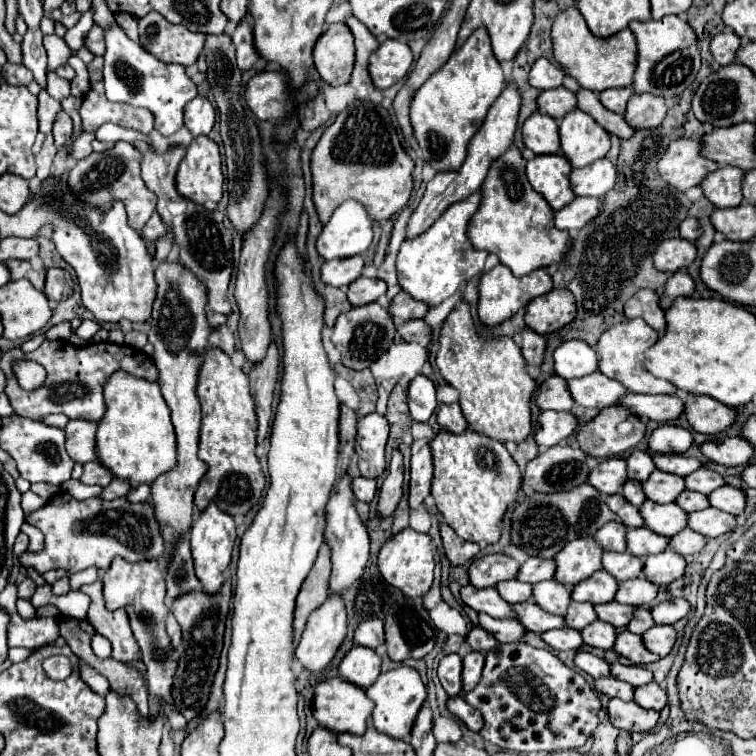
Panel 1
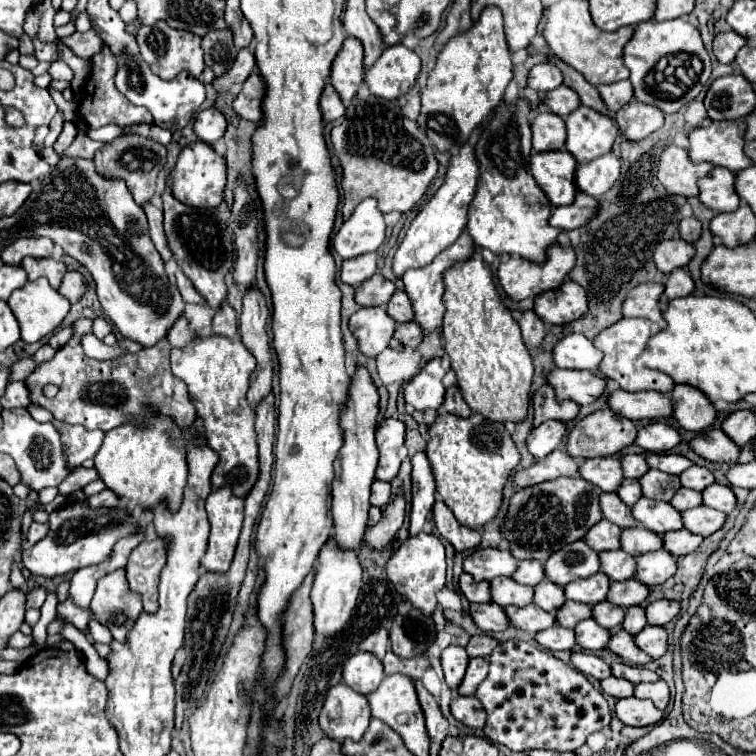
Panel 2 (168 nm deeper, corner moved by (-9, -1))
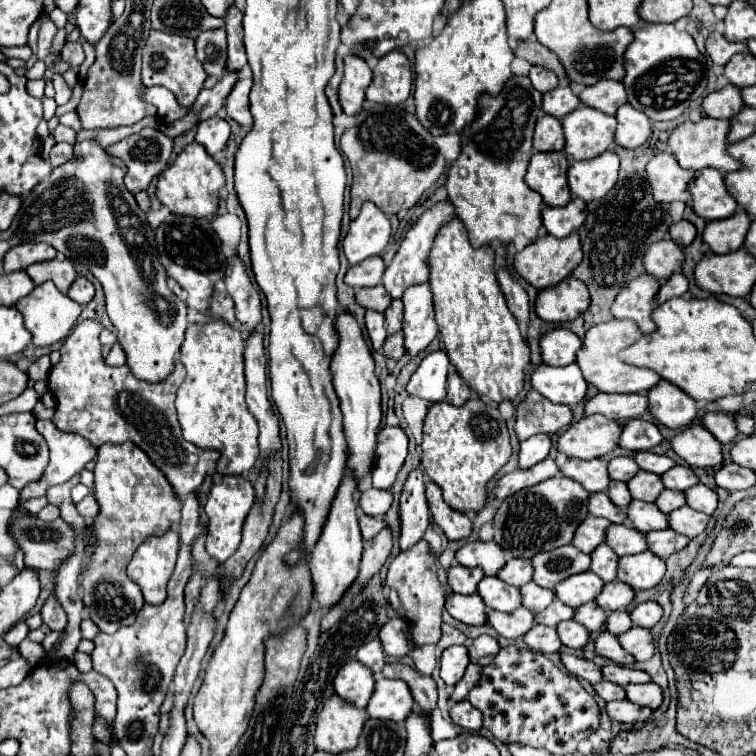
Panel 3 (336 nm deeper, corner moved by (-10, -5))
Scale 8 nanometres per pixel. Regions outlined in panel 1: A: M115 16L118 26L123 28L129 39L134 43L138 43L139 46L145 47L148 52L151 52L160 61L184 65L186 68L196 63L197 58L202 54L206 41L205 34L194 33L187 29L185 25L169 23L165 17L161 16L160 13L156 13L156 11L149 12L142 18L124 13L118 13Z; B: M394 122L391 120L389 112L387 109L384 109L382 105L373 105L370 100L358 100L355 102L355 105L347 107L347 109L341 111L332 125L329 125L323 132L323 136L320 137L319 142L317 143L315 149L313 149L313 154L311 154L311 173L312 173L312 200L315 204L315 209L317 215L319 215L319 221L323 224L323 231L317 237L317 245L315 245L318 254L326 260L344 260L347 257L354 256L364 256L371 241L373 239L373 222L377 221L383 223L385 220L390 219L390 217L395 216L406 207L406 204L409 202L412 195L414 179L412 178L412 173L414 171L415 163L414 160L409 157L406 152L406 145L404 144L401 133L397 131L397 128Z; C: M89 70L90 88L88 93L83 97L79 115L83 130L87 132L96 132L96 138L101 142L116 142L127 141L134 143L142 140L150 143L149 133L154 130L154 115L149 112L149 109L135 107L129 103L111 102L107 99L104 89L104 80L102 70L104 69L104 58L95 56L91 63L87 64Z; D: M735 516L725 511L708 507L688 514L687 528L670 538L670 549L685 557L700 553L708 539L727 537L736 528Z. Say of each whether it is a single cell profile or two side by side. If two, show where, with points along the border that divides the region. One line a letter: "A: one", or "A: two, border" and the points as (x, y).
A: two, border (138, 18), (138, 37), (142, 45)
B: two, border (372, 222), (362, 206), (356, 200), (349, 199), (345, 200), (323, 225)
C: two, border (96, 132), (105, 122), (112, 122), (147, 134)
D: two, border (688, 526), (701, 532), (708, 538)

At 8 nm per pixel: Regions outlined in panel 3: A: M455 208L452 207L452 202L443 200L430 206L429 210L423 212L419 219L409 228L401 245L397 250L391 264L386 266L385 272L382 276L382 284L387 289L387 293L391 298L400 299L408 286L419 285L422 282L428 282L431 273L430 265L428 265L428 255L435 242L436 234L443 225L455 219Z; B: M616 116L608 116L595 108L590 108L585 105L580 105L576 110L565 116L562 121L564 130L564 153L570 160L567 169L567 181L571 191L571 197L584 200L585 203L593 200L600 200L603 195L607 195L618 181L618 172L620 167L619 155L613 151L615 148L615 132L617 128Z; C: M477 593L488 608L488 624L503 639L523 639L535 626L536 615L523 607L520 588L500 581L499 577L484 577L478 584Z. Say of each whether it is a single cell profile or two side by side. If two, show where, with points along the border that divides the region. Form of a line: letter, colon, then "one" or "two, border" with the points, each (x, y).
A: one
B: two, border (612, 150), (606, 150), (596, 157), (586, 160), (572, 159), (570, 161)
C: two, border (522, 607), (517, 607), (510, 612), (488, 609)

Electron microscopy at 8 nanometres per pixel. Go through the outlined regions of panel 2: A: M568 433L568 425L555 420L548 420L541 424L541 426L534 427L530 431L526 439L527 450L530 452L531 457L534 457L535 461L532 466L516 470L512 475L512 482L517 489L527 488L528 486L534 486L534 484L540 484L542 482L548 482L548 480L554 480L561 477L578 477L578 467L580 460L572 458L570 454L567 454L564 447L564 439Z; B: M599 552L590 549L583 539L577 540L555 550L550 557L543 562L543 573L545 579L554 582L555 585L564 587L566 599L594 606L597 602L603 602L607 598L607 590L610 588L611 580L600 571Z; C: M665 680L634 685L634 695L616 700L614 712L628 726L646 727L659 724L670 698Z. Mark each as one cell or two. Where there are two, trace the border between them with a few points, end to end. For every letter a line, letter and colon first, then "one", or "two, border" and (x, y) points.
A: two, border (562, 447), (555, 448), (542, 458), (535, 460)
B: two, border (599, 571), (588, 574), (585, 577), (573, 579), (563, 586)
C: two, border (633, 696), (649, 699), (662, 711)

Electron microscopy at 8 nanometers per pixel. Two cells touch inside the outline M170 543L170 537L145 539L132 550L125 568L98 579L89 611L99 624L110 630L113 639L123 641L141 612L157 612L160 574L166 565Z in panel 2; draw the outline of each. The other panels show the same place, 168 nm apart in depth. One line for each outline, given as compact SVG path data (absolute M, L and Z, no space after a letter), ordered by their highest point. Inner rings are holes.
M157 537L154 540L145 539L136 545L125 564L128 585L130 585L133 592L137 592L141 595L143 611L153 613L157 612L159 608L160 574L166 565L170 543L170 537Z
M125 568L98 579L89 611L99 624L110 630L113 639L126 638L143 612L143 602L141 595L128 585Z

